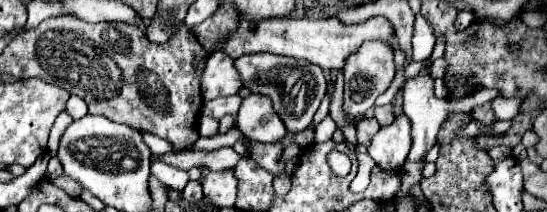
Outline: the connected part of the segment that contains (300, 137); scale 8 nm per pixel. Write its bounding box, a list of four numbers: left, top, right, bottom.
[282,128,314,148]

